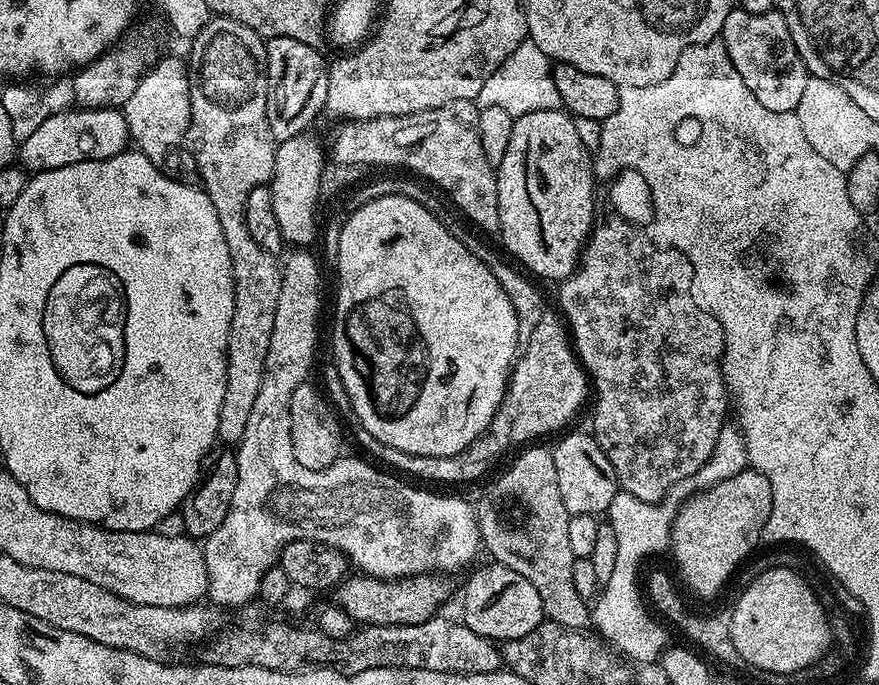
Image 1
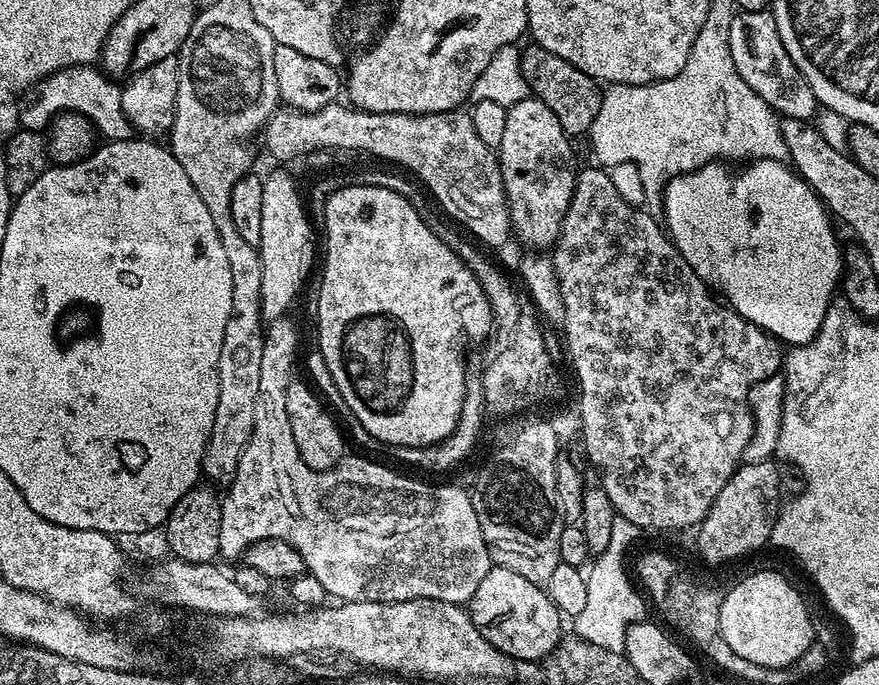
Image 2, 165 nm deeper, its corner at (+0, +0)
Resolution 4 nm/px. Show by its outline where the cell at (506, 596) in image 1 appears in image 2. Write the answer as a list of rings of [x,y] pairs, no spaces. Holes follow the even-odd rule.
[[[499,566],[490,569],[486,578],[482,578],[478,590],[474,590],[466,611],[482,638],[513,661],[543,661],[562,639],[562,613],[555,602],[541,585],[522,578],[522,574],[514,574],[514,570]]]

